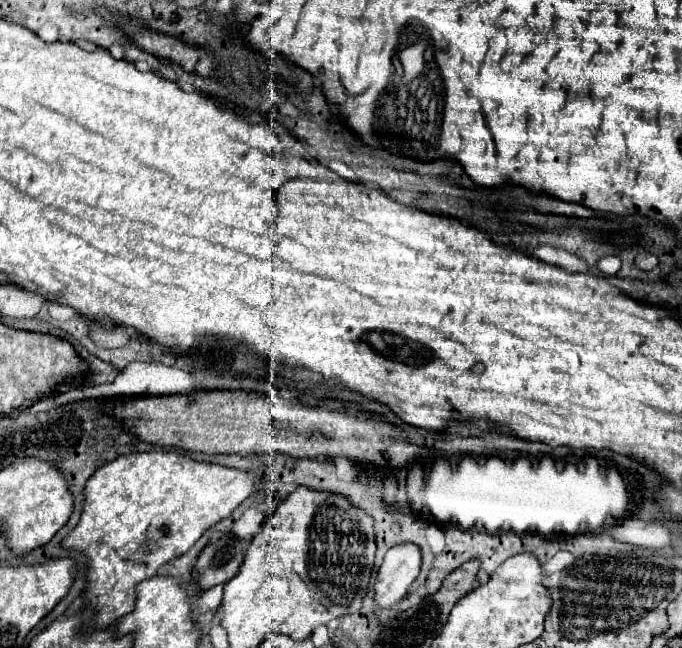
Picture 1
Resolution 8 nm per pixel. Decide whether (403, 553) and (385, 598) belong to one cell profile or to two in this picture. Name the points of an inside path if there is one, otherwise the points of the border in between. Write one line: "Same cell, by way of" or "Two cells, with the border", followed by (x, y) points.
Same cell, by way of (391, 572), (395, 591)

